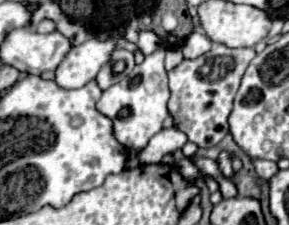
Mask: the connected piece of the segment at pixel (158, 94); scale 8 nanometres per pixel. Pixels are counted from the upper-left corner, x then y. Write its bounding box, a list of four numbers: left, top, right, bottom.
[98,48,170,152]

